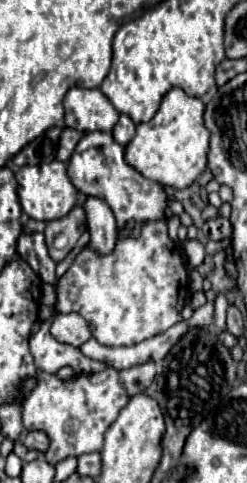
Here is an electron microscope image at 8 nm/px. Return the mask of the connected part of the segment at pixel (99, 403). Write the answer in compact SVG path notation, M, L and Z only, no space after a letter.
M114 368L88 376L76 376L72 380L60 380L56 374L38 372L38 388L34 388L24 402L24 426L26 430L42 430L48 434L50 448L46 452L46 460L56 464L66 456L100 452L104 432L126 406L128 398L128 392L120 384L118 370Z

